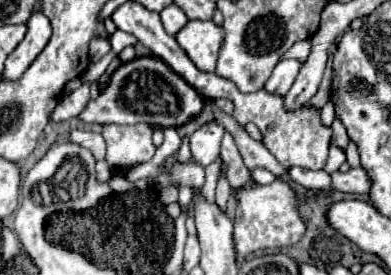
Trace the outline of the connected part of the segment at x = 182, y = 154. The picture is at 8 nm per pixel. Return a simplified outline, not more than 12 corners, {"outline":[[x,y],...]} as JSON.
{"outline":[[183,136],[181,148],[175,154],[175,160],[181,164],[195,162],[191,160],[189,136]]}

